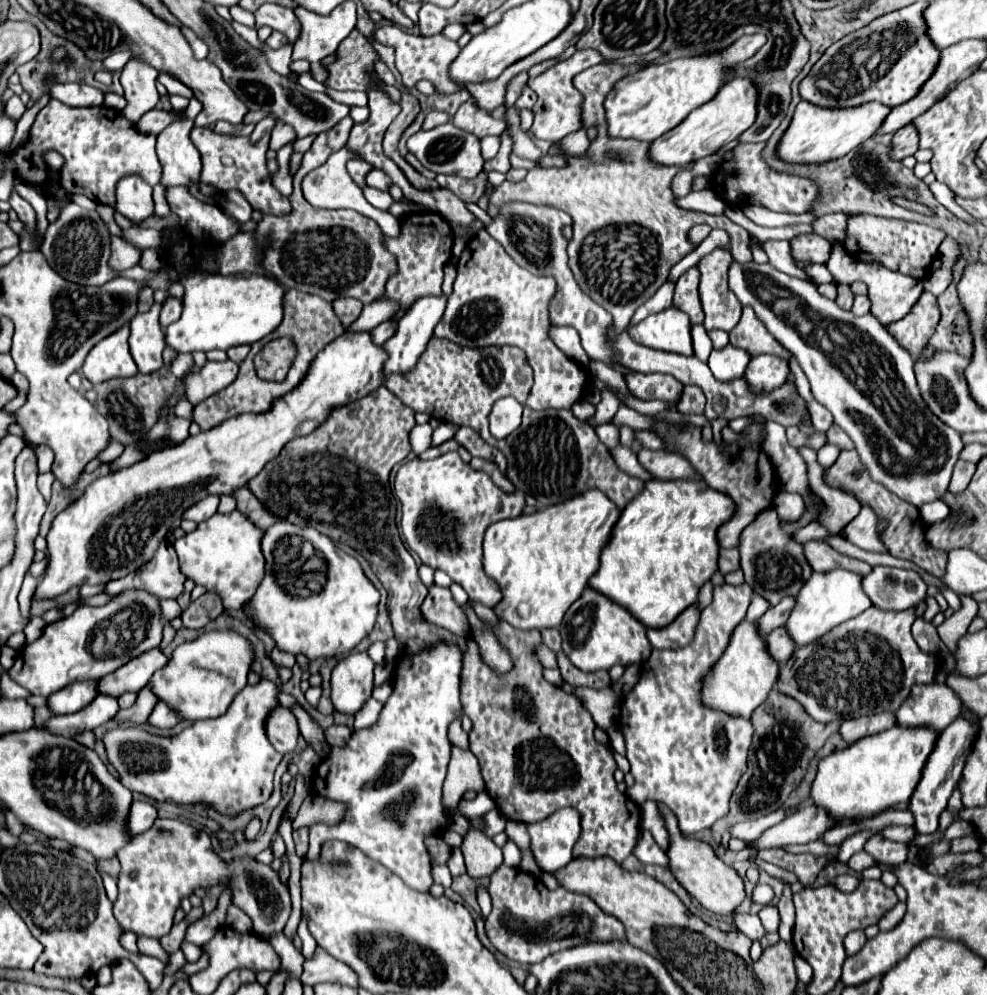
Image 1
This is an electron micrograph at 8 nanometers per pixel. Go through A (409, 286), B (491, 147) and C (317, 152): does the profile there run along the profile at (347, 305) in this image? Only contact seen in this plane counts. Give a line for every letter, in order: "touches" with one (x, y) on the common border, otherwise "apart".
A: apart
B: apart
C: touches (350, 297)

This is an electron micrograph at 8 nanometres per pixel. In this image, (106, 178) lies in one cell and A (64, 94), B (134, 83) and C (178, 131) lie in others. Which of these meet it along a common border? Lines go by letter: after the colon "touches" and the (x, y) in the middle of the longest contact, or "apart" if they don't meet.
A: touches (74, 106)
B: touches (127, 119)
C: touches (159, 158)

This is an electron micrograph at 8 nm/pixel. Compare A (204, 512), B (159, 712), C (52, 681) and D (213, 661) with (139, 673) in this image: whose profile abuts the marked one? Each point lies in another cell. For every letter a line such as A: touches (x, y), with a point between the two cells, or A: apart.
A: apart
B: apart
C: touches (127, 662)
D: touches (157, 669)

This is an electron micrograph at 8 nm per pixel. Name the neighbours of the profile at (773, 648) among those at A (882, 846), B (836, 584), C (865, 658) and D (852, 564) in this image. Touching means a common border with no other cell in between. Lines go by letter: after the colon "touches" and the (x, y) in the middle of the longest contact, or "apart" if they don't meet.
A: apart
B: touches (790, 637)
C: touches (789, 658)
D: apart

